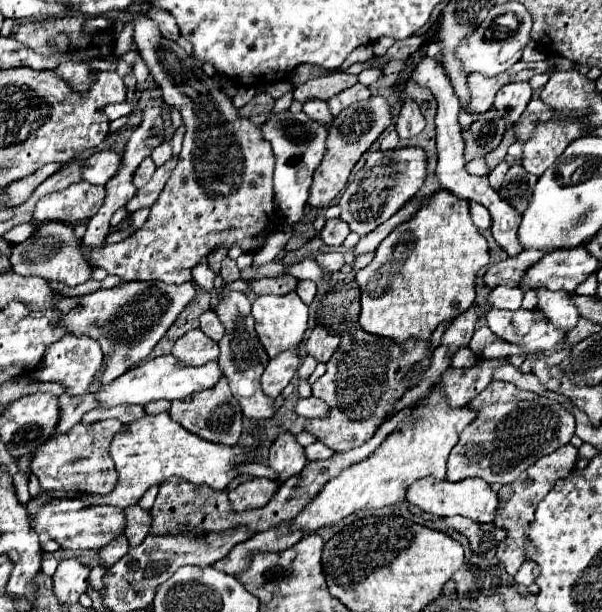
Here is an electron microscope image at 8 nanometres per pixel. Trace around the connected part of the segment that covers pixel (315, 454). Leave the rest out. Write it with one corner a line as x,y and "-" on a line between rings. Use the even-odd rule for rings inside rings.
313,442
313,444
309,444
309,446
305,448
305,456
307,456
307,460
321,460
321,458
329,458
331,454
333,454
333,450
327,448
327,446
321,444
321,442

